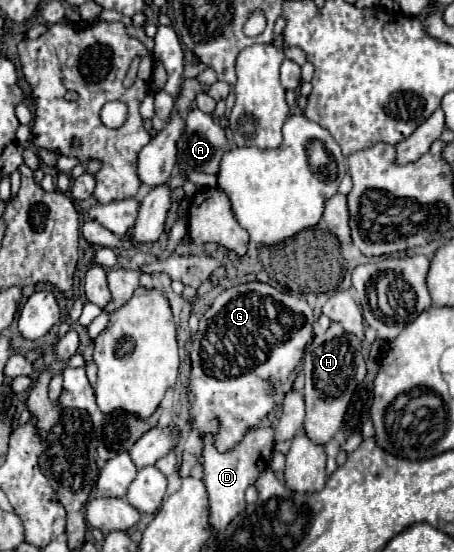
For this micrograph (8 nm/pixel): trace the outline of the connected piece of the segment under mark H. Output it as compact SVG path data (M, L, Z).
M331 324L331 328L325 334L317 334L311 342L311 346L305 352L303 358L303 372L305 372L305 434L315 444L329 444L333 436L339 432L343 424L343 416L347 412L349 400L359 384L359 376L365 376L365 356L363 346L355 336L349 332L343 332L339 324Z

